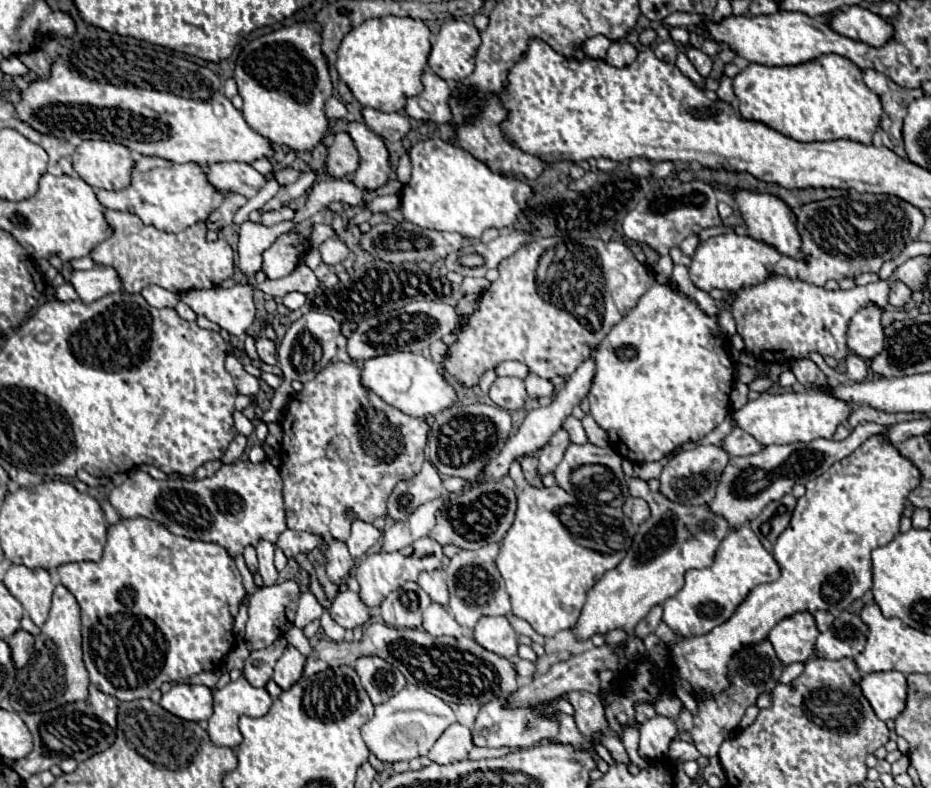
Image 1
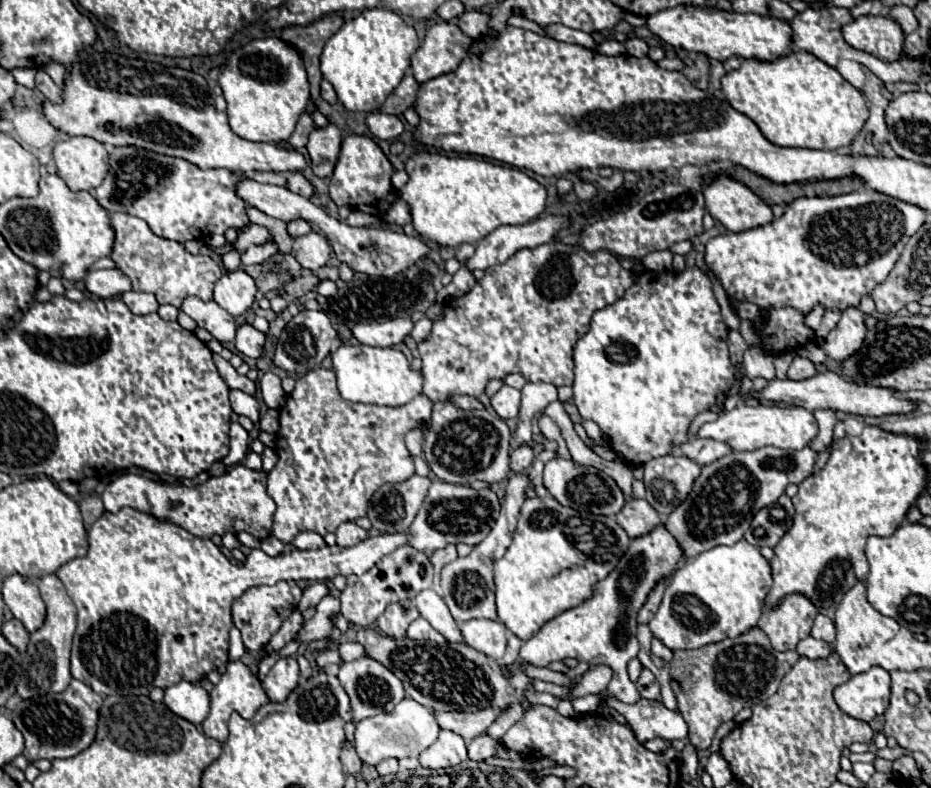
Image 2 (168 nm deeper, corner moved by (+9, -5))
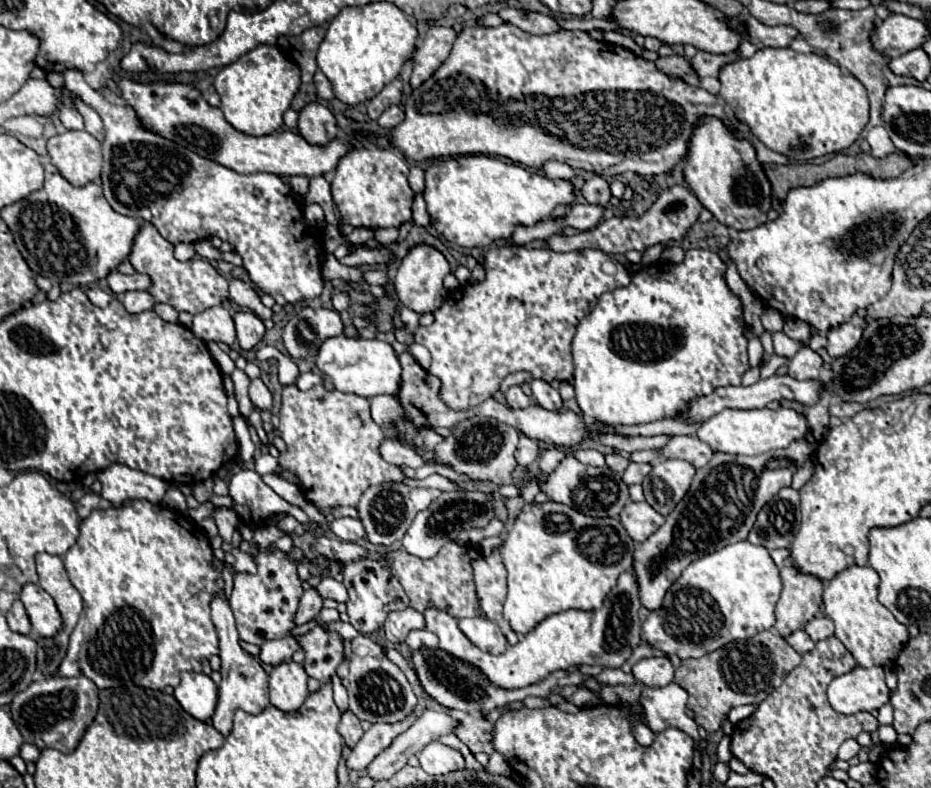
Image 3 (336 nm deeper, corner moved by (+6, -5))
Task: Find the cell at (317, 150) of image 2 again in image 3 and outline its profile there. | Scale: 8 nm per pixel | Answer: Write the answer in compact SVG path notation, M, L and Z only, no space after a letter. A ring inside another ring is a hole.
M311 102L303 110L299 110L297 130L307 142L325 146L337 136L337 122L325 106L321 106L319 102Z

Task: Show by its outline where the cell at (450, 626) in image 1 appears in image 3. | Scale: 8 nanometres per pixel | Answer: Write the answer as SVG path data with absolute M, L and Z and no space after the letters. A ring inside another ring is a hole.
M413 630L409 632L409 636L405 638L405 644L411 648L411 650L421 650L421 648L431 648L435 650L437 648L437 636L429 630Z

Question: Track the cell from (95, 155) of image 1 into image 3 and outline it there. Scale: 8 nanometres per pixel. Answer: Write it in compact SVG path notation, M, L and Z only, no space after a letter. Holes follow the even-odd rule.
M69 130L47 140L51 164L73 186L97 182L101 176L101 142L85 130Z

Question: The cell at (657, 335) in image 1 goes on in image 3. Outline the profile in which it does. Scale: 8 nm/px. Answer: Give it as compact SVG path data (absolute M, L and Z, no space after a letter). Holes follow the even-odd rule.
M687 250L683 262L679 264L669 264L669 262L657 262L651 266L641 268L639 272L635 272L631 276L629 286L625 288L617 288L611 292L605 292L597 306L591 310L589 316L585 316L575 332L573 338L573 364L575 364L575 372L573 372L573 386L575 386L575 398L577 404L583 412L583 416L589 416L593 420L605 422L605 424L625 424L625 426L633 426L633 424L645 424L645 422L653 422L659 418L673 418L679 410L683 410L687 406L689 400L697 398L697 396L705 396L711 394L715 388L719 386L739 386L743 374L749 370L749 360L747 360L747 338L745 338L745 320L743 320L743 306L741 300L729 290L727 282L725 282L725 268L727 264L719 258L717 252L711 250Z

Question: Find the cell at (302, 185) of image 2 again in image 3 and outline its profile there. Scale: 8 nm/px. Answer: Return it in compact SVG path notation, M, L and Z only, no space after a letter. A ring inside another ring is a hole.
M317 176L309 182L309 192L305 194L305 204L309 204L309 202L317 202L323 208L323 212L327 214L327 222L339 224L335 218L335 202L331 196L331 186L323 176Z

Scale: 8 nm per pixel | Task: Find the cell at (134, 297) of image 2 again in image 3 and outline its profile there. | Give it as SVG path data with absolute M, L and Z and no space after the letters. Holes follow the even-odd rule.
M125 292L121 296L121 302L127 312L143 312L143 310L153 310L155 300L149 292Z

